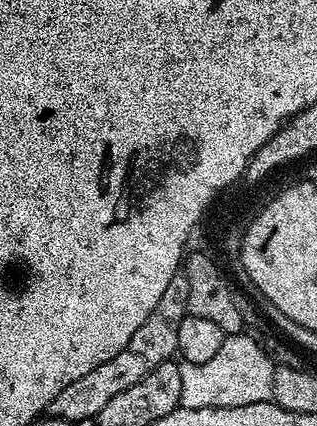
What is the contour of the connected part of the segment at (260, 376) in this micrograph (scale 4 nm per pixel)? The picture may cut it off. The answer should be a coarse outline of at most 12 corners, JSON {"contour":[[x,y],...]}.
{"contour":[[248,333],[181,363],[181,406],[268,403],[273,360]]}

